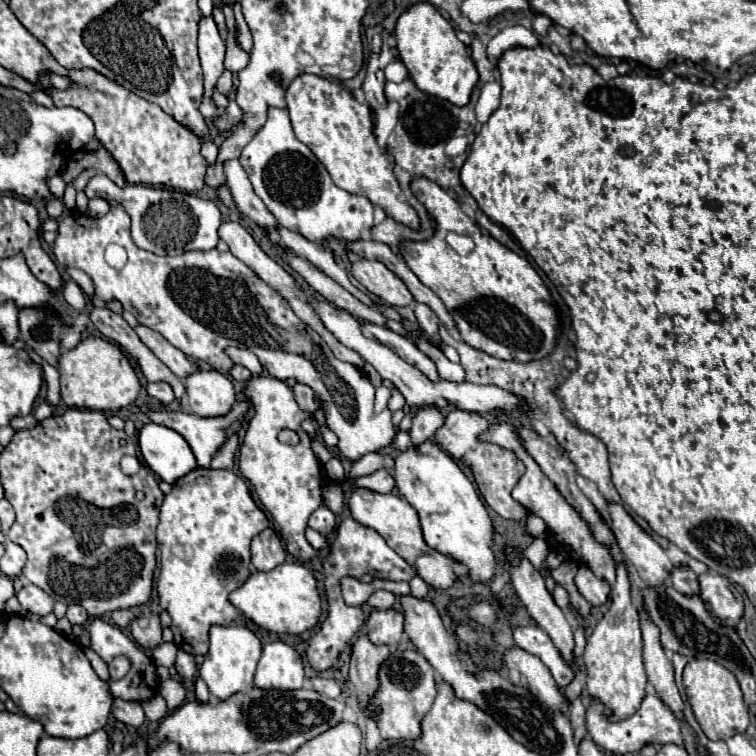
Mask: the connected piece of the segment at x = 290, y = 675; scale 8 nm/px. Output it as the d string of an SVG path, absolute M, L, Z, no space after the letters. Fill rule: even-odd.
M269 642L263 646L261 660L255 670L255 686L261 690L299 690L303 686L303 662L285 642Z

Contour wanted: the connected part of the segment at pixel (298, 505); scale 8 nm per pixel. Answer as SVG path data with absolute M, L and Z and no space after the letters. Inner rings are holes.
M271 376L251 378L245 384L243 392L245 392L245 398L251 402L255 414L247 424L247 434L241 446L241 456L239 456L241 474L253 484L255 494L271 514L275 528L281 532L281 538L285 540L287 552L291 556L311 560L315 556L315 550L305 540L305 526L309 516L319 506L323 506L321 466L315 454L311 452L311 442L307 432L301 428L301 420L311 416L297 406L293 398L293 390L277 378L271 378ZM283 428L295 430L299 434L297 446L287 446L277 440L277 434Z

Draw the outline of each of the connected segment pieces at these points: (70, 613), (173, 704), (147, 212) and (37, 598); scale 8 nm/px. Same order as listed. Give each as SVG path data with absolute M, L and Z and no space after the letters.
M71 604L71 606L67 608L67 618L69 618L71 624L79 624L79 626L83 626L83 624L89 620L85 608L79 606L79 604Z
M167 678L163 684L161 684L161 690L159 690L159 694L167 700L167 708L173 712L175 708L179 708L183 702L185 702L185 688L177 682L177 680L173 680L173 678Z
M95 174L89 180L89 184L85 186L85 194L87 198L117 200L121 208L131 216L133 242L147 252L177 256L187 250L211 250L219 242L217 230L221 226L221 212L211 200L167 188L149 188L143 184L127 184L121 188L103 174Z
M25 584L17 594L17 600L21 602L21 606L37 616L47 616L49 612L53 612L53 604L55 600L49 598L49 594L45 594L45 590L41 590L39 586L33 584Z

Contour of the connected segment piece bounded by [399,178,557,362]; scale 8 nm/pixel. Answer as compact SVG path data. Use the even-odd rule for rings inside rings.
M413 178L411 190L435 220L435 232L423 242L401 242L399 252L413 274L443 300L461 340L471 348L483 350L501 360L529 362L549 354L557 338L557 314L549 302L535 298L551 294L527 258L515 254L483 232L461 212L459 204L429 178ZM449 230L471 236L475 250L469 256L453 252L445 242Z

